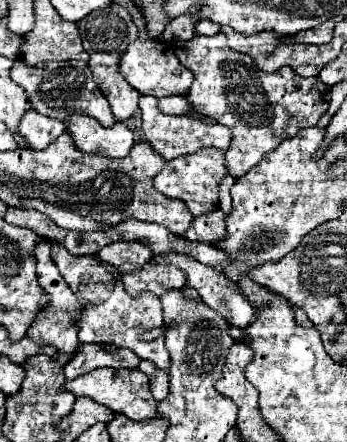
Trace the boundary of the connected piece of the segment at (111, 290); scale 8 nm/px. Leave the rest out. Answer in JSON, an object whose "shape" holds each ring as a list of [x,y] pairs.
{"shape":[[[53,243],[51,257],[53,257],[57,269],[61,271],[63,279],[67,281],[67,285],[79,299],[81,313],[77,317],[77,329],[79,329],[81,343],[113,343],[117,347],[127,347],[141,359],[153,361],[153,365],[157,365],[159,369],[169,371],[171,361],[169,361],[169,353],[165,349],[163,337],[159,337],[151,343],[139,339],[145,331],[151,331],[151,329],[163,325],[161,301],[155,295],[143,293],[137,299],[129,297],[129,293],[125,293],[125,289],[123,289],[121,273],[105,263],[93,265],[93,255],[75,257],[63,245]]]}

